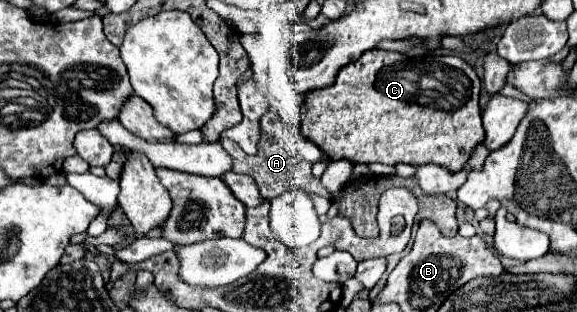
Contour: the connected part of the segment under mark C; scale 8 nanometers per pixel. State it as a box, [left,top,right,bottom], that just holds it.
[300,50,484,172]

